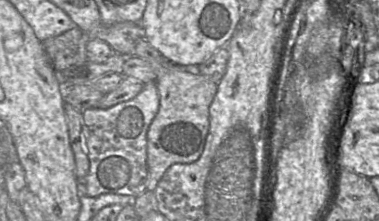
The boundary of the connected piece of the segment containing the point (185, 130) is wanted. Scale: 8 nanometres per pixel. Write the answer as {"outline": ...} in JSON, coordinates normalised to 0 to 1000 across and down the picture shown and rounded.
{"outline":[[[367,176],[354,253],[391,271],[412,330],[420,493],[388,597],[388,860],[406,864],[443,760],[462,738],[515,733],[533,697],[551,588],[551,480],[573,385],[525,330],[522,294],[454,285],[404,217],[385,176]]]}

